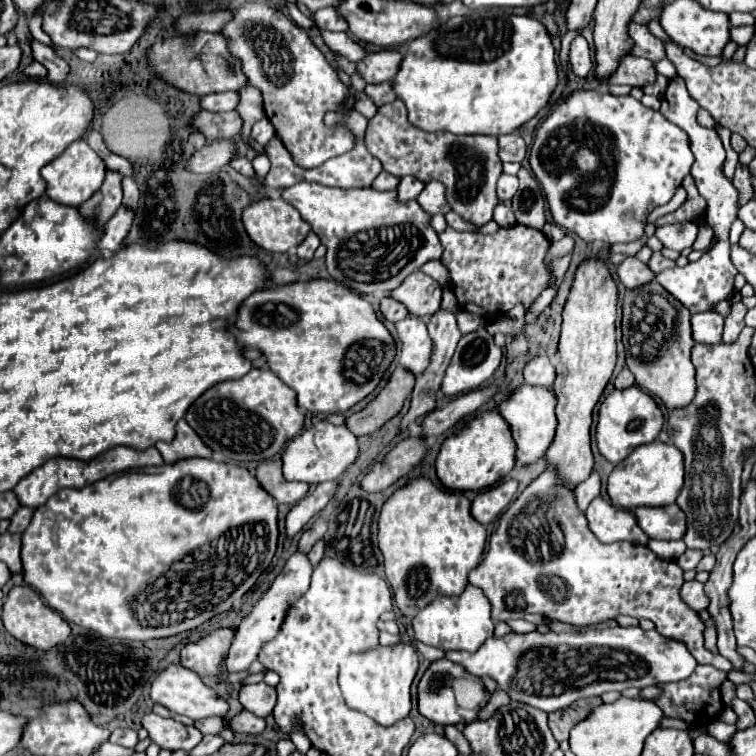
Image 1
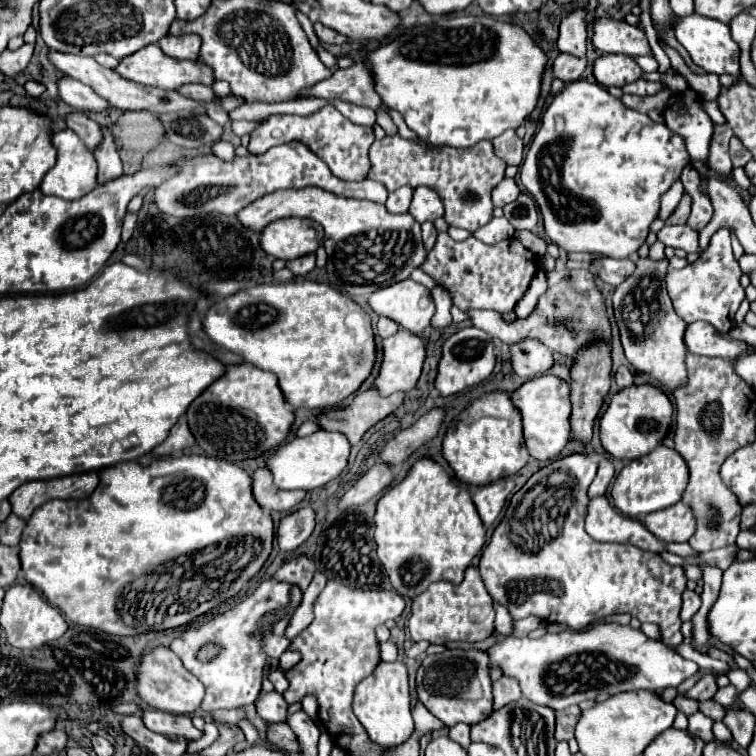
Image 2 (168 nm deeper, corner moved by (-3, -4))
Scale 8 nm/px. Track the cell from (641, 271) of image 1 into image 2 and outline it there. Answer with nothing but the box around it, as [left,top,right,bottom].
[593,257,637,287]

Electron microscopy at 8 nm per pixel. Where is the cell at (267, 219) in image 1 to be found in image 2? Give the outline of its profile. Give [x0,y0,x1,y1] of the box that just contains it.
[259,217,323,259]

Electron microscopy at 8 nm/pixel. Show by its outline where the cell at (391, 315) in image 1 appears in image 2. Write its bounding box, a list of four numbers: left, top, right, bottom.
[377,317,399,337]

